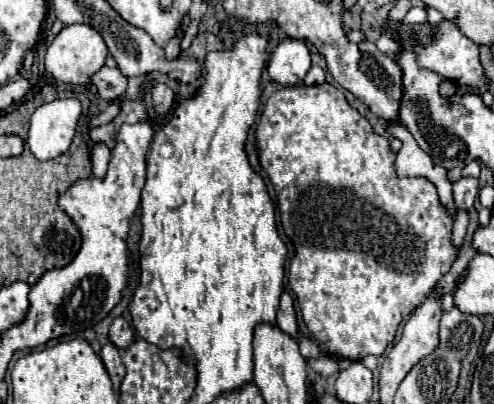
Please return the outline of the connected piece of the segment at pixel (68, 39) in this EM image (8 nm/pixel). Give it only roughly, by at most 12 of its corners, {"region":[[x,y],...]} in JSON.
{"region":[[66,25],[46,51],[46,71],[86,85],[106,43],[90,25]]}

